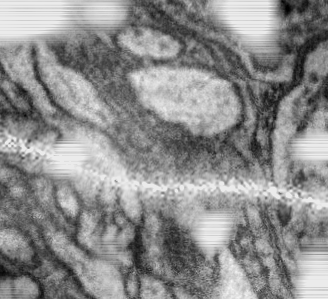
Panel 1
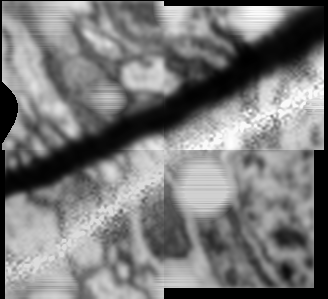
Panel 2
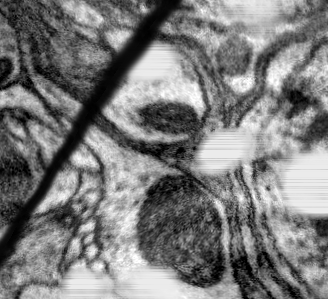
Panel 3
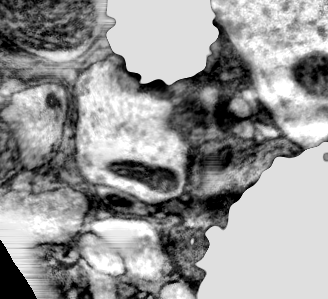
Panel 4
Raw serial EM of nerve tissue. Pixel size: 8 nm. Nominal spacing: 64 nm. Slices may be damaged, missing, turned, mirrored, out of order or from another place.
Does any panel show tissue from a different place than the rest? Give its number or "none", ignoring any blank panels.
4

